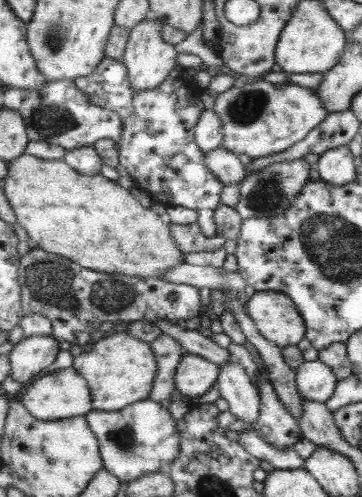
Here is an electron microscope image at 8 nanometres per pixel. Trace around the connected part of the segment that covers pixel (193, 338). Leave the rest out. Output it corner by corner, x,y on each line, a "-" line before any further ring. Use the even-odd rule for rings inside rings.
156,321
154,323
159,327
162,333
171,336
183,348
186,353
201,356
217,367
221,367
234,362
230,352
221,348
219,344
213,342
213,339
203,336
197,331
184,330
178,325
170,324
170,322

